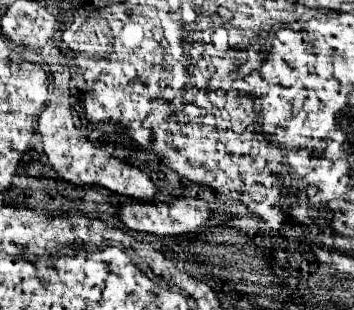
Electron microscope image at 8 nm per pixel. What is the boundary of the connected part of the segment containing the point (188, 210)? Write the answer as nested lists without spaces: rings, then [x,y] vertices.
[[[170,199],[170,201],[148,201],[128,203],[120,207],[120,217],[128,229],[146,231],[152,235],[182,235],[192,233],[210,219],[210,207],[204,199]]]

